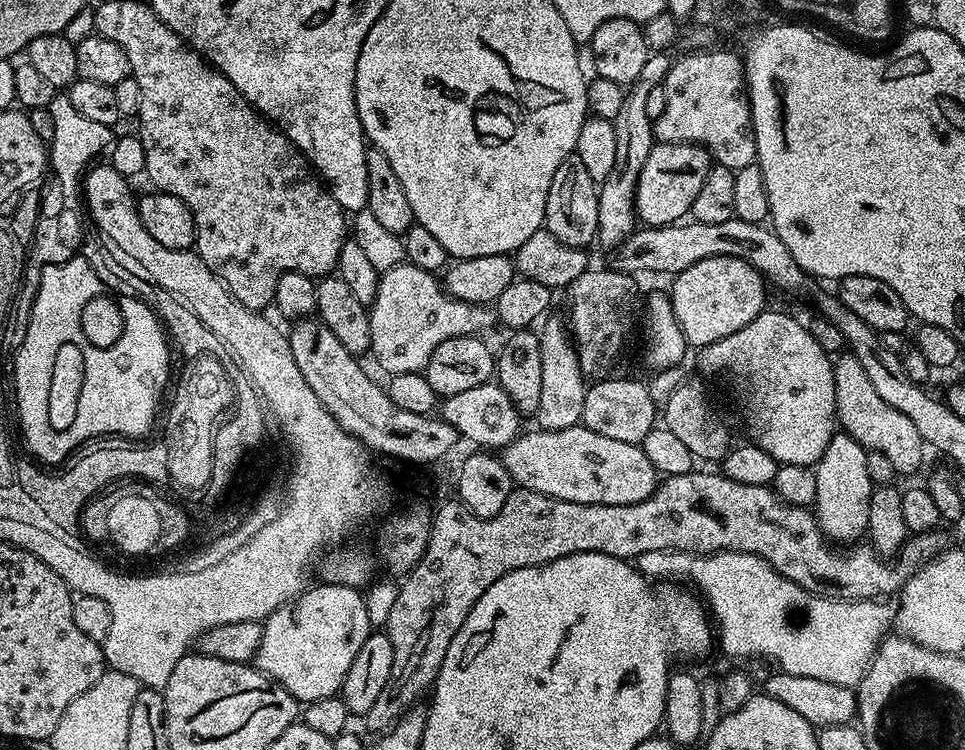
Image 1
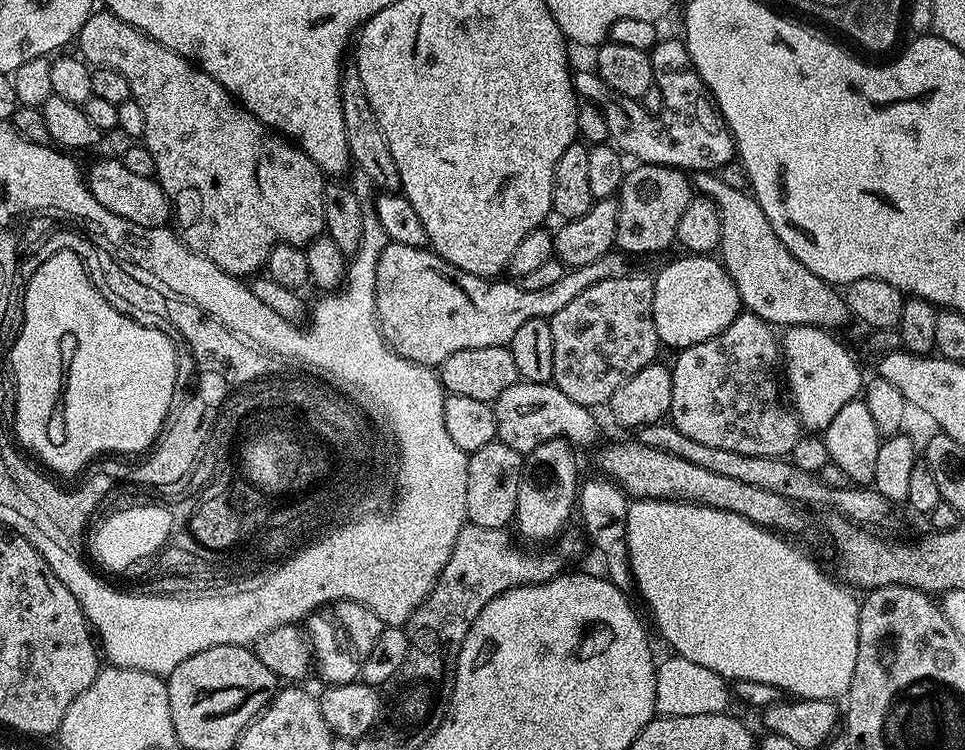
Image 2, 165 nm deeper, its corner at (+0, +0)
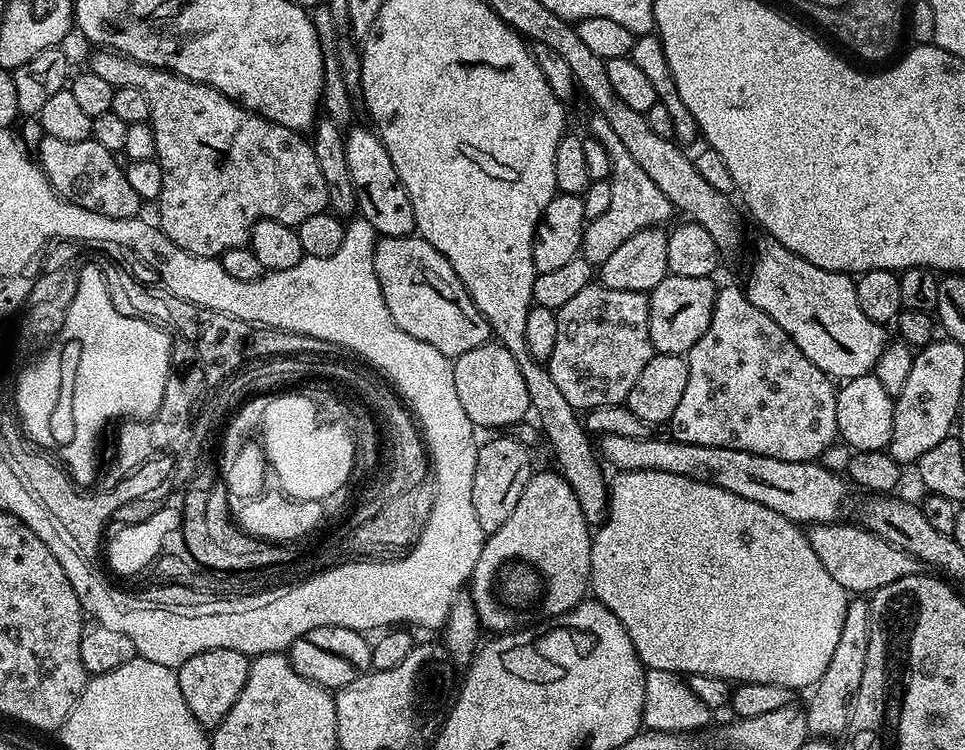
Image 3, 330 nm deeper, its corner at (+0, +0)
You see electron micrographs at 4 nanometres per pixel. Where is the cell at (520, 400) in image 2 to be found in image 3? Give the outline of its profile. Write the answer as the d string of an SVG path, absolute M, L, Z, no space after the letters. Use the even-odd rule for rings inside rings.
M622 434L601 435L598 452L607 463L609 460L613 464L613 469L622 472L662 470L713 484L722 490L730 490L730 494L738 494L738 498L750 498L750 502L758 502L758 506L766 506L801 526L834 524L841 519L840 511L844 508L849 485L840 472L841 477L838 473L823 468L823 463L782 462L778 458L766 458L762 454L750 454L746 450L694 446L690 442L678 442L671 438L652 439L622 438Z

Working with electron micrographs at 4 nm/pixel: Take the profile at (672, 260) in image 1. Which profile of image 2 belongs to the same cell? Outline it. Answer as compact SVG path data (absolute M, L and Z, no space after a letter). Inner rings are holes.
M388 243L381 251L378 259L377 286L376 286L376 312L377 322L380 324L381 334L384 335L389 346L410 362L438 366L450 358L450 354L458 354L458 350L474 350L486 346L503 348L511 345L514 334L518 329L530 322L530 318L551 320L558 310L564 309L582 290L590 290L590 286L598 286L598 282L606 282L610 278L622 278L629 275L629 257L619 250L602 254L595 262L586 266L568 268L550 286L543 290L526 290L523 283L513 282L508 278L485 278L475 276L450 262L446 262L437 252L428 248L415 248L401 244Z

